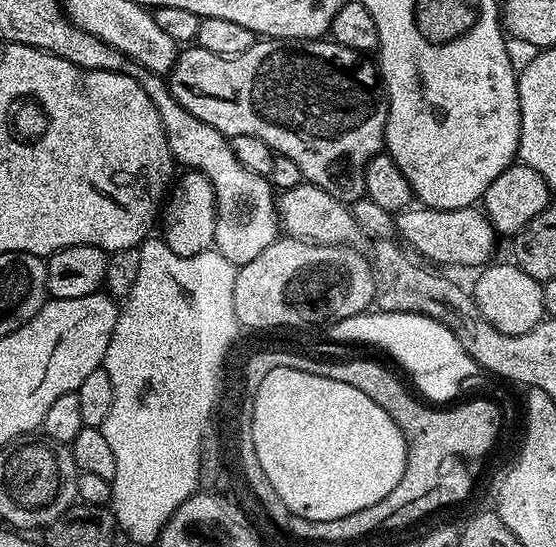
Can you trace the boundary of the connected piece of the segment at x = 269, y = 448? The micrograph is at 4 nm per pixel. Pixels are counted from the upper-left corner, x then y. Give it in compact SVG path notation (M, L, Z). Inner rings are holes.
M287 366L280 370L270 368L261 373L260 390L256 390L252 410L252 442L256 446L256 454L253 459L256 461L257 471L272 484L285 511L290 512L291 517L299 516L310 520L335 520L344 518L348 514L356 514L356 510L364 510L364 506L376 506L376 502L380 502L380 498L392 494L392 490L398 485L404 474L406 465L406 443L402 432L396 426L396 422L392 422L392 418L388 418L388 414L384 414L384 410L380 410L380 406L376 406L376 402L372 402L372 398L365 396L361 390L347 386L345 382L332 382L332 378L320 378L320 374L306 372L297 366Z

